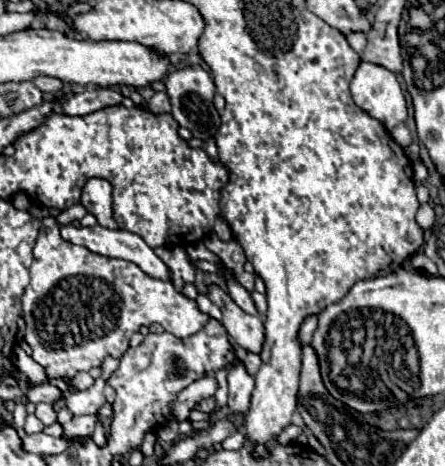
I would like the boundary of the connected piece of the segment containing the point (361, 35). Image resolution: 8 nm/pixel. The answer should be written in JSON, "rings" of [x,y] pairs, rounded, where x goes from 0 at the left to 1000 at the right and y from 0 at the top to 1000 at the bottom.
{"rings":[[[780,69],[780,86],[784,86],[784,99],[798,107],[798,112],[816,112],[820,94],[825,94],[825,77],[820,69]]]}

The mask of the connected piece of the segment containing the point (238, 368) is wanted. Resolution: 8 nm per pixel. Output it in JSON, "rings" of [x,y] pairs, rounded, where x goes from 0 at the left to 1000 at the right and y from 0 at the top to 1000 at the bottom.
{"rings":[[[533,777],[515,790],[515,876],[528,888],[542,888],[560,876],[560,858],[564,858],[564,841],[569,841],[569,807],[555,798],[546,777]]]}

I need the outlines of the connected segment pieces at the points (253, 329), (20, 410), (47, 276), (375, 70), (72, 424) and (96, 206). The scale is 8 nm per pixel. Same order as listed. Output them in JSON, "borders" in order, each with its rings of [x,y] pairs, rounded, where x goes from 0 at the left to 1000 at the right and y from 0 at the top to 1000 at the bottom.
{"borders":[[[[488,609],[465,614],[465,635],[501,670],[501,700],[515,712],[515,721],[537,742],[546,742],[551,751],[582,760],[587,742],[591,742],[591,730],[596,730],[596,704],[591,704],[587,682],[551,674],[519,644],[519,635],[501,618],[492,618]]],[[[52,854],[52,863],[47,867],[38,867],[34,871],[34,884],[29,884],[29,897],[34,897],[34,918],[38,918],[38,927],[47,931],[47,936],[56,936],[56,927],[52,927],[52,910],[56,910],[56,867],[61,867],[61,858]]],[[[115,464],[97,468],[74,549],[70,605],[52,631],[52,682],[61,695],[56,734],[74,751],[70,768],[97,785],[110,811],[164,811],[173,798],[200,798],[204,790],[227,785],[240,764],[267,768],[290,747],[299,712],[317,700],[357,691],[389,721],[420,725],[447,712],[470,687],[470,674],[452,670],[438,644],[420,644],[420,635],[398,627],[384,605],[321,588],[321,579],[299,562],[240,554],[191,528],[169,528],[142,515],[133,506],[133,481]]],[[[807,137],[789,172],[789,206],[811,236],[856,258],[870,279],[915,253],[915,223],[892,163],[852,137]]],[[[164,893],[151,910],[142,910],[146,936],[204,936],[213,923],[218,893]]],[[[200,382],[196,395],[187,399],[187,416],[182,416],[182,438],[218,464],[222,481],[236,489],[258,489],[258,472],[254,472],[254,451],[249,451],[249,395],[231,382]]]]}

